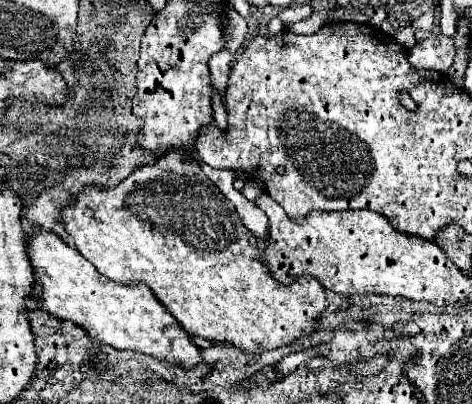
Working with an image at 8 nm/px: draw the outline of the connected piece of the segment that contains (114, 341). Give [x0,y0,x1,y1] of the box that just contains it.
[27,231,201,369]

